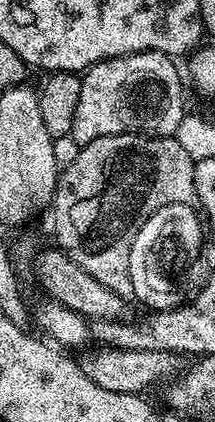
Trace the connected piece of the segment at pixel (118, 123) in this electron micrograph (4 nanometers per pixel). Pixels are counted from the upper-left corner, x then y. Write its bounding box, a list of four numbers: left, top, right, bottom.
[70,52,185,146]

